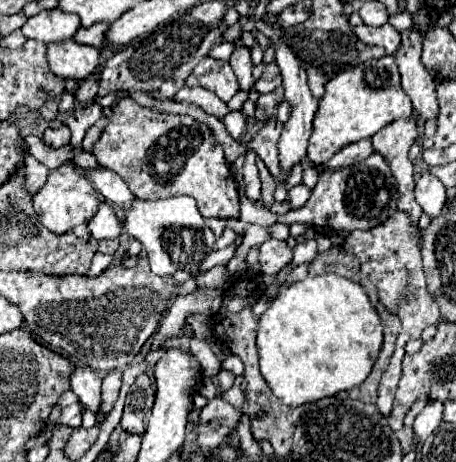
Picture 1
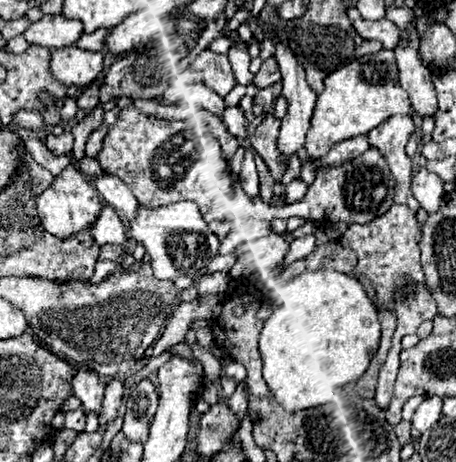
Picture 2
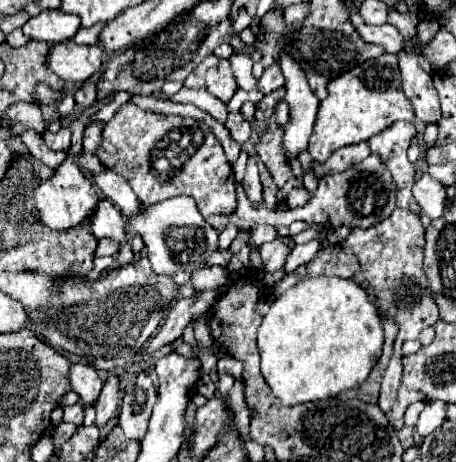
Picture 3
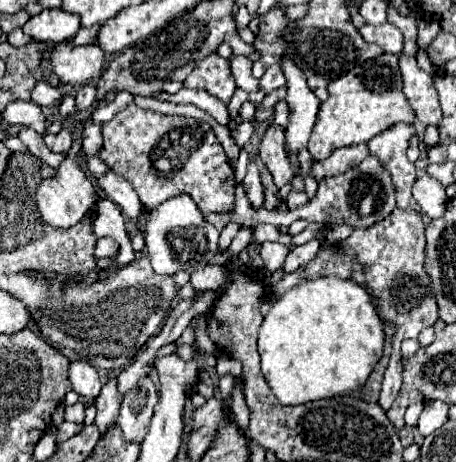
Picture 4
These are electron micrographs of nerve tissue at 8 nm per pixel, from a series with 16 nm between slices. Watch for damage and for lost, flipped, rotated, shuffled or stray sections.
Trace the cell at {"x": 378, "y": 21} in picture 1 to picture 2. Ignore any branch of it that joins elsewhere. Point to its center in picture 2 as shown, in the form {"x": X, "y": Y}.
{"x": 372, "y": 9}

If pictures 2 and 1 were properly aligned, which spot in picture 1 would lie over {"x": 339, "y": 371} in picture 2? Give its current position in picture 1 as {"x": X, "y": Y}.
{"x": 342, "y": 376}

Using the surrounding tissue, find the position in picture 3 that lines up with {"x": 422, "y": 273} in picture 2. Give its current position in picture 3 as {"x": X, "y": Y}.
{"x": 424, "y": 278}

